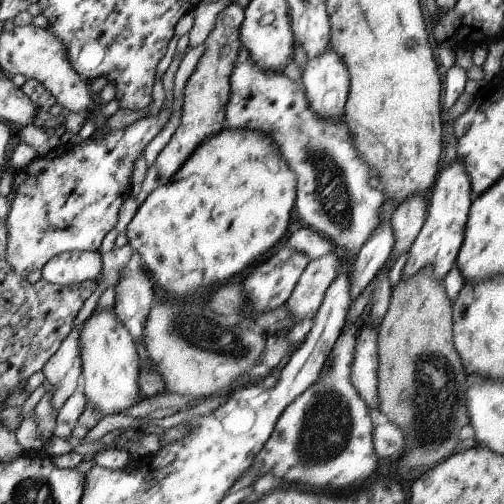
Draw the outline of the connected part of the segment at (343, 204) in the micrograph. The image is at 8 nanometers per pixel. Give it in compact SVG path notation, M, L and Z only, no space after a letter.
M244 51L238 54L230 82L232 94L225 109L225 129L248 129L269 135L269 138L280 147L280 152L290 168L296 172L296 212L302 218L302 222L311 230L325 235L334 244L336 251L351 261L376 233L385 196L380 188L374 189L370 186L373 175L371 167L359 154L343 114L342 121L323 119L309 104L303 84L290 80L283 72L259 68Z

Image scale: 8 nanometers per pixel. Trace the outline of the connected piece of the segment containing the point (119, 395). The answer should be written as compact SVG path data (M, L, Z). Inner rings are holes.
M92 312L81 333L81 358L84 360L84 390L87 402L102 418L124 413L142 401L140 356L133 336L118 320L116 312Z

